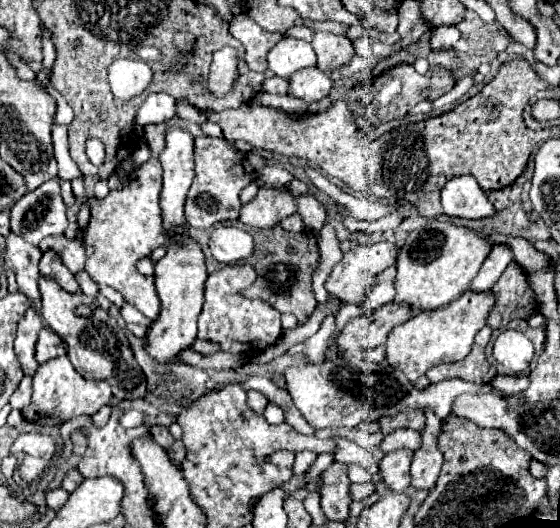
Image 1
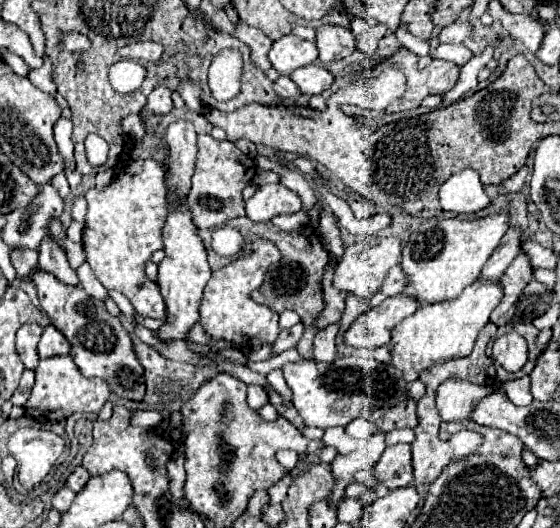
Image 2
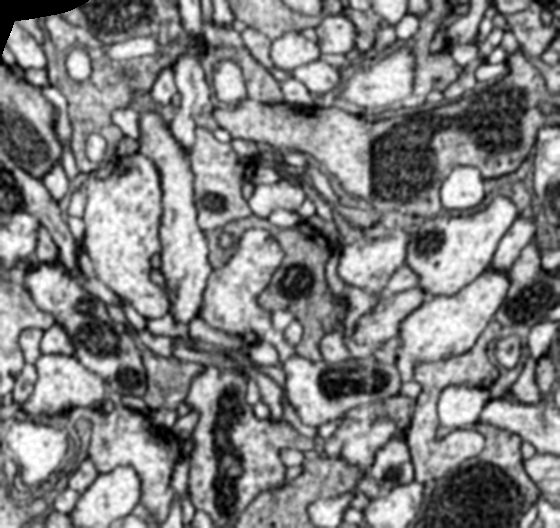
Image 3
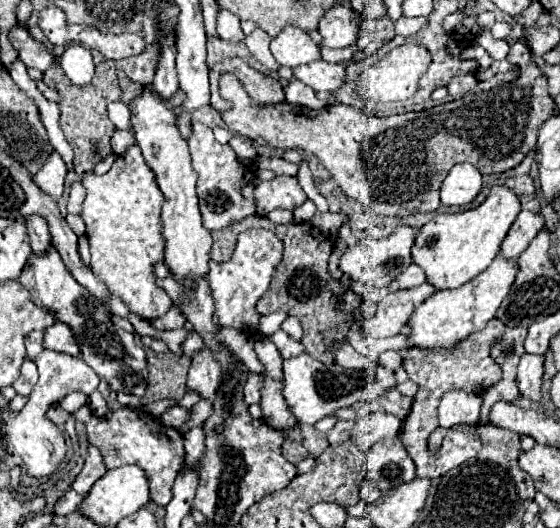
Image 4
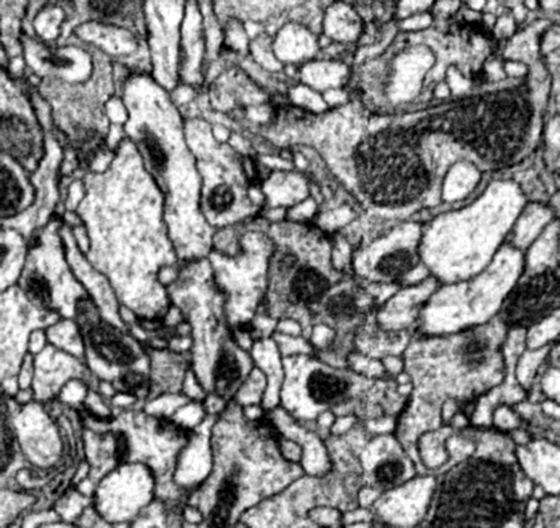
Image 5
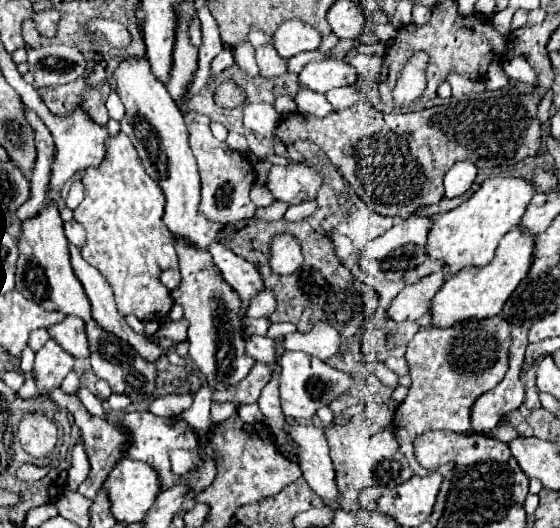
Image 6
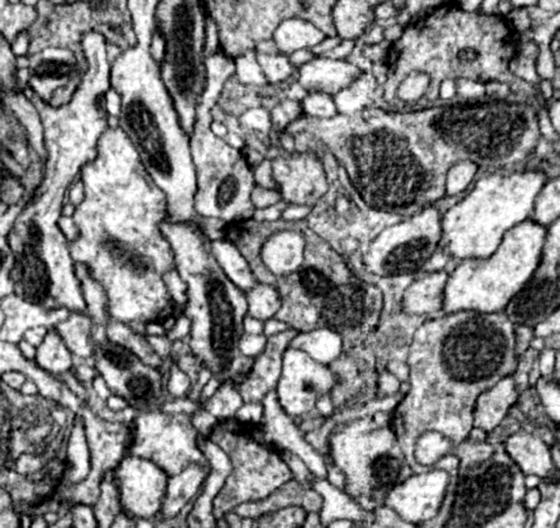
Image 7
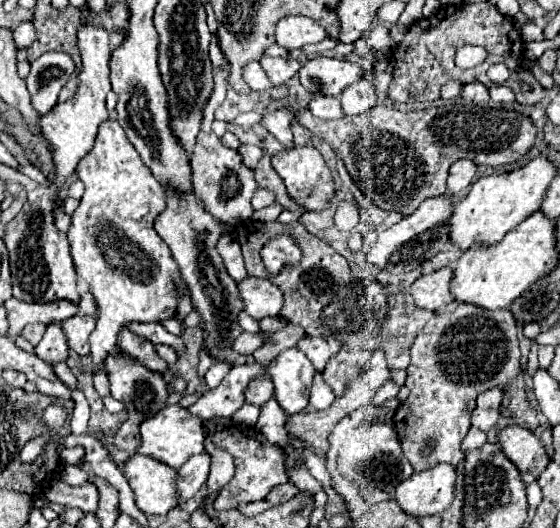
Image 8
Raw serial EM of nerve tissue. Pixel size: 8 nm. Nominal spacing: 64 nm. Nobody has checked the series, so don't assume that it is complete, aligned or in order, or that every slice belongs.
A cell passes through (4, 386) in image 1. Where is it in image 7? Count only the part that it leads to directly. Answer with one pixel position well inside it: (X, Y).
(20, 315)

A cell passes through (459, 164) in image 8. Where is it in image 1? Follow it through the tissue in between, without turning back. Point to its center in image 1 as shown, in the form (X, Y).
(462, 198)

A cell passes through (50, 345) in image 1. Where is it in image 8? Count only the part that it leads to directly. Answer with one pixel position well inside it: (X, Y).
(78, 329)

